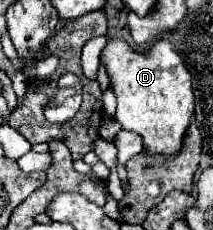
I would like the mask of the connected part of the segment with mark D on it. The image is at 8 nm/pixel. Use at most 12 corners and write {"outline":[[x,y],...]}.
{"outline":[[174,46],[102,50],[116,122],[148,158],[182,150],[192,78]]}

